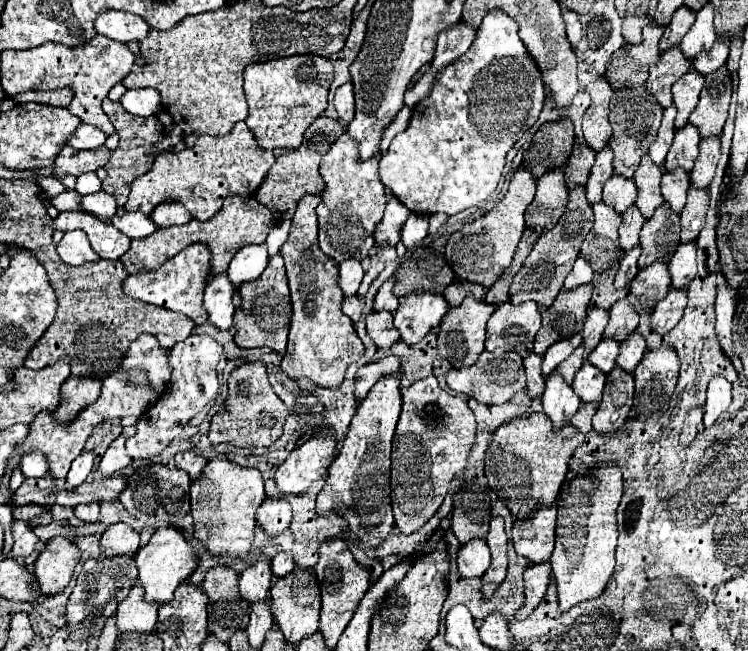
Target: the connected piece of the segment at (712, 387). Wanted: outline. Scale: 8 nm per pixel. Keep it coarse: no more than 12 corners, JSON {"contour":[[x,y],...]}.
{"contour":[[716,376],[708,384],[704,428],[730,406],[732,384]]}

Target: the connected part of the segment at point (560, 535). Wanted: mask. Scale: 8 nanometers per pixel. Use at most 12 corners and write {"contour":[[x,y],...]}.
{"contour":[[600,466],[558,496],[558,604],[614,572],[622,474]]}

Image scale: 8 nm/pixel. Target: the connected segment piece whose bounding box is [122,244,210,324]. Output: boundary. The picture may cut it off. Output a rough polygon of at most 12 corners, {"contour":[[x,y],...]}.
{"contour":[[192,244],[128,276],[130,298],[204,324],[210,250]]}

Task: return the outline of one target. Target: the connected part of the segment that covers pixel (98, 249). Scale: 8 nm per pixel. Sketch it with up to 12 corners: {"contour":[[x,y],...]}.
{"contour":[[80,210],[60,212],[52,228],[88,234],[100,258],[118,260],[130,246],[112,224]]}

